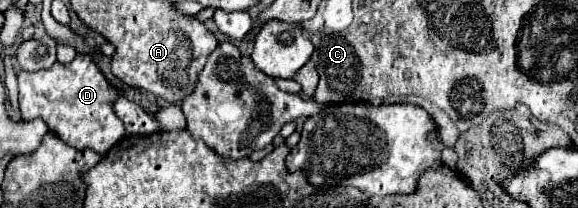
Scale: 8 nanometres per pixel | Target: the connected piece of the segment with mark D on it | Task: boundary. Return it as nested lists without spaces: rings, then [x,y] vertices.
[[[76,55],[68,65],[60,61],[50,69],[18,73],[22,121],[42,119],[52,133],[76,149],[94,149],[106,155],[124,137],[124,123],[114,113],[114,103],[124,97],[124,89],[112,85],[92,55]]]

